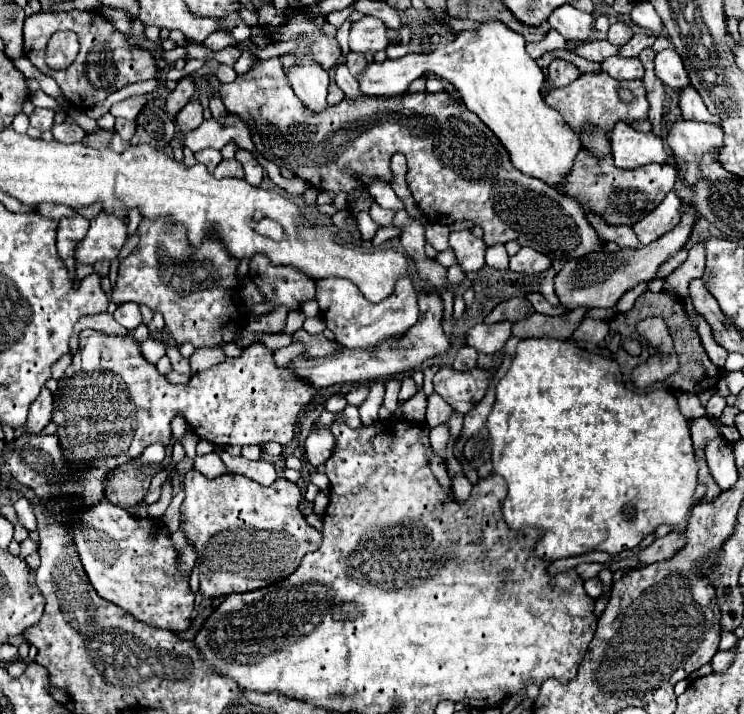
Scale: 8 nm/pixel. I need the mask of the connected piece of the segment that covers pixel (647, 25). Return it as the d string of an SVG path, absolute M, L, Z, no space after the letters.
M643 1L643 3L637 3L631 11L631 21L637 23L641 29L645 31L651 31L653 35L659 35L663 33L663 21L661 17L655 13L653 5L649 1Z

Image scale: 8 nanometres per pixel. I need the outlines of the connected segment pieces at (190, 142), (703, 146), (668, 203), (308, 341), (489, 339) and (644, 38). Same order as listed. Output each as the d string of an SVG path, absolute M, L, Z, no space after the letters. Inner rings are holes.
M227 113L225 119L209 119L203 121L199 129L187 133L185 137L185 147L189 147L191 151L201 151L205 147L215 147L215 149L223 149L223 145L227 143L235 143L241 149L247 151L257 151L253 141L251 141L251 133L247 123L239 121L239 117Z
M679 119L671 125L667 135L667 145L671 147L677 159L685 161L685 179L687 183L695 183L701 175L699 163L703 153L715 153L723 141L723 129L699 123L699 121L685 121Z
M671 191L663 199L663 203L657 205L657 209L653 209L649 215L645 215L639 223L633 225L637 239L647 245L647 243L657 241L667 231L671 231L681 219L679 207L681 207L681 199L675 195L675 191Z
M299 329L295 333L295 341L301 341L305 347L307 347L307 353L305 357L315 357L315 355L329 355L337 349L341 349L339 343L331 343L323 333L321 335L311 335L303 329Z
M495 323L495 325L475 325L467 333L467 345L475 347L481 353L495 355L505 347L511 337L513 323Z
M637 33L637 35L633 35L633 39L629 43L625 43L625 45L619 47L619 53L617 55L619 57L637 57L645 47L651 47L653 41L655 41L653 35Z

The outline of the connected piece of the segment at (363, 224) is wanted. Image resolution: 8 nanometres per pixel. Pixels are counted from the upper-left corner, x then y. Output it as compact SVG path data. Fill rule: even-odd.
M367 211L359 212L355 218L361 234L361 239L371 241L378 229L378 225L371 219Z

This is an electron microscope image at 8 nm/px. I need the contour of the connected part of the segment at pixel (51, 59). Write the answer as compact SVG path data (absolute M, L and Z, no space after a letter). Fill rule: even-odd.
M59 31L47 43L45 61L51 69L65 69L75 61L77 51L79 51L79 37L73 31Z

